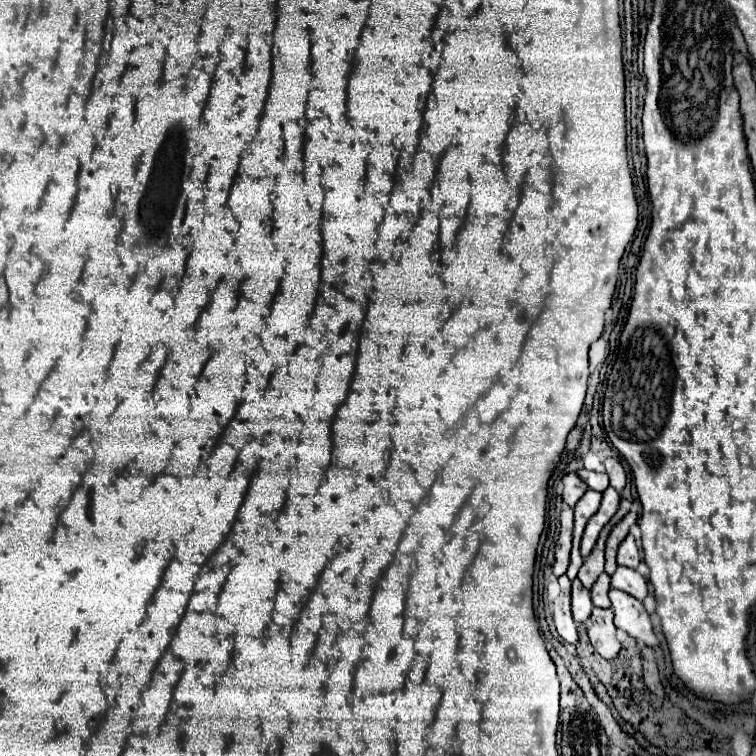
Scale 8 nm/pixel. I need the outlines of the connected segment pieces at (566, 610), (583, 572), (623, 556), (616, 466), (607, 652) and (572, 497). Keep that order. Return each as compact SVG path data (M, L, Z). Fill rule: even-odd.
M567 575L559 577L559 587L561 593L553 603L553 623L557 633L567 641L567 643L577 643L577 625L571 617L571 581Z
M597 541L591 555L583 561L581 569L579 569L579 579L581 583L585 585L585 589L591 589L591 585L597 581L597 577L603 573L603 563L605 563L605 557L603 557L603 551L605 551L605 545L603 541Z
M631 533L619 545L617 563L625 565L625 567L633 567L633 569L637 569L637 565L639 565L639 551L637 551L637 545L635 545L635 539Z
M605 459L605 469L607 469L607 475L611 479L611 487L615 487L617 493L623 491L625 483L627 483L627 475L625 475L625 469L621 467L621 463L617 459Z
M601 607L593 609L591 621L589 621L589 641L601 657L605 659L617 657L621 643L615 637L613 609L601 609Z
M567 473L567 475L561 479L561 483L563 483L563 493L561 493L563 501L565 501L569 507L575 507L575 503L585 495L587 485L585 485L575 473Z

